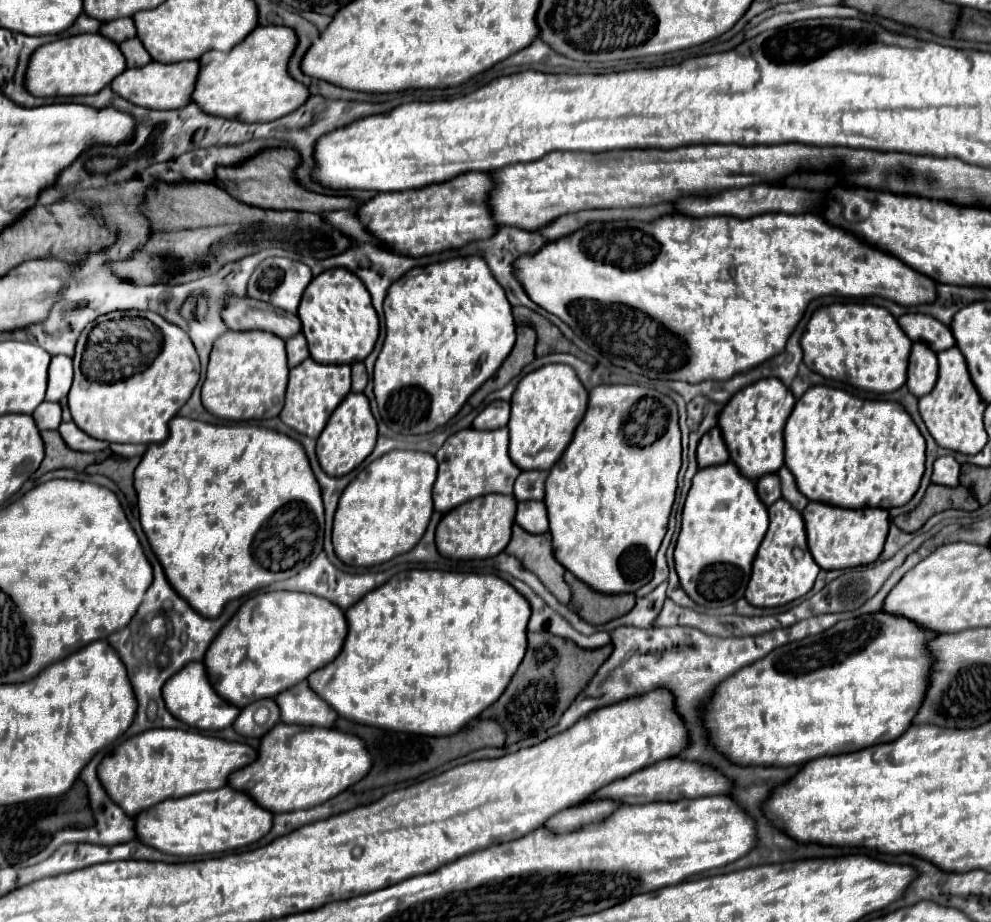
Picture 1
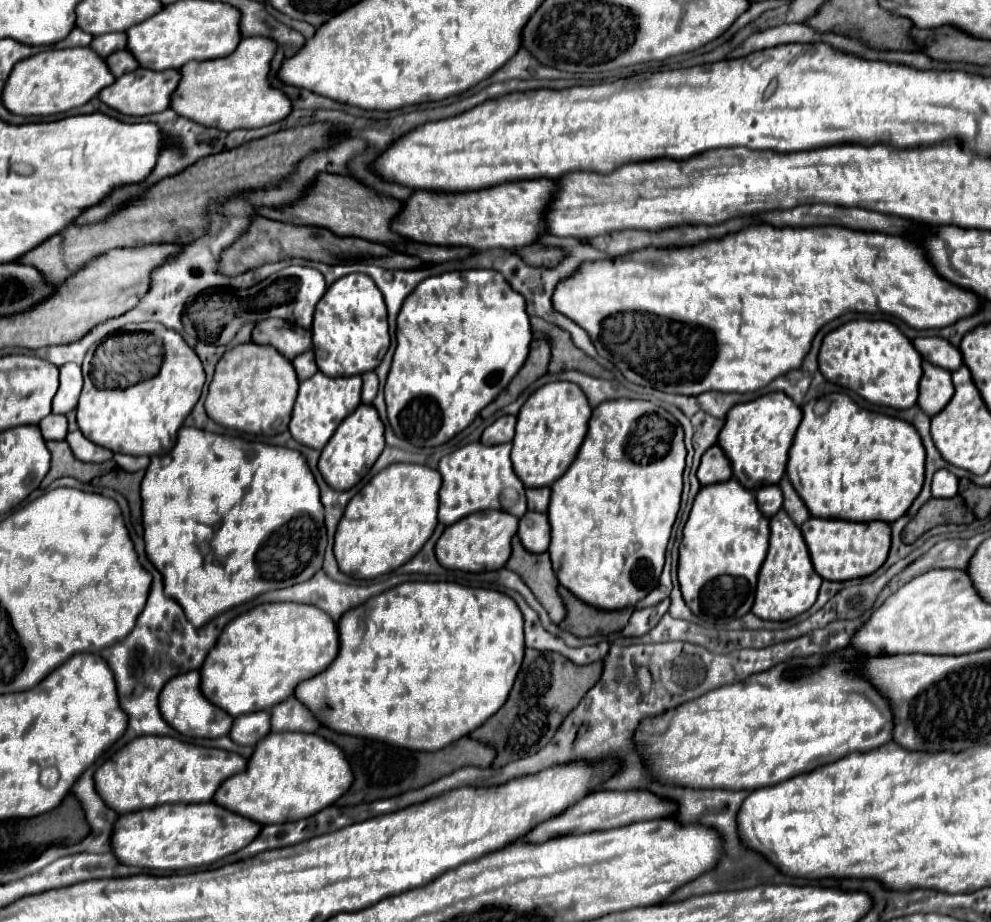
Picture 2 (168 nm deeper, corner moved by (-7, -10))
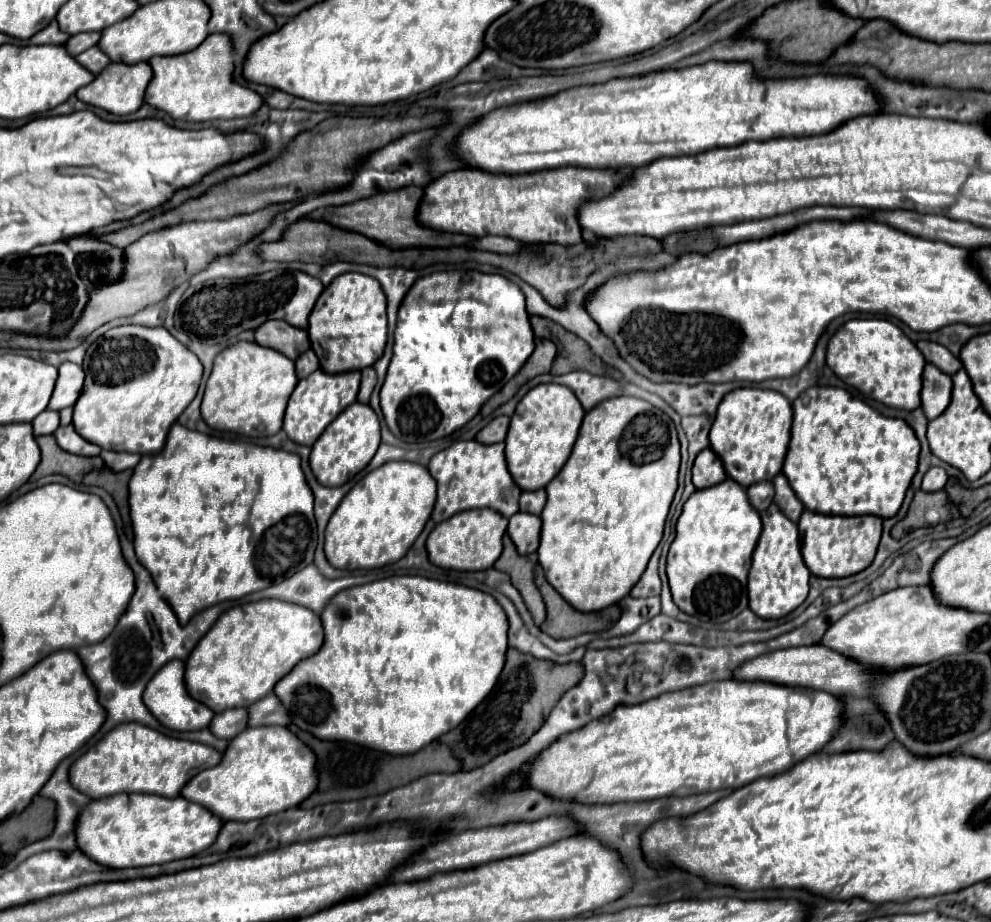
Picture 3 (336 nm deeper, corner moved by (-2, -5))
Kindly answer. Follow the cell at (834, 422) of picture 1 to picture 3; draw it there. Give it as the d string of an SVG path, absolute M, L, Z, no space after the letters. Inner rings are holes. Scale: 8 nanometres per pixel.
M813 386L799 394L793 402L793 428L783 474L803 506L811 512L843 516L875 514L881 518L895 516L901 508L911 478L917 472L917 456L919 440L903 420L881 416L877 410L853 398L843 388Z

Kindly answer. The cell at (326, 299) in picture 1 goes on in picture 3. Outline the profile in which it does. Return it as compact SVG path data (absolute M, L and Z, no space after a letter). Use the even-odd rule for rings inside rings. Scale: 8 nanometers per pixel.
M359 272L337 276L319 296L307 328L311 348L319 356L321 368L329 374L363 370L373 366L387 344L387 314L385 296L379 282Z

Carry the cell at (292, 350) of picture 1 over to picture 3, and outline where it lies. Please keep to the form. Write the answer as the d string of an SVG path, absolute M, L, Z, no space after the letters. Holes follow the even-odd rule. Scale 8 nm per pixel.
M307 350L303 356L299 356L299 360L295 362L295 368L297 368L297 376L299 378L305 378L311 372L315 372L319 368L319 360L317 360L315 352L313 350Z

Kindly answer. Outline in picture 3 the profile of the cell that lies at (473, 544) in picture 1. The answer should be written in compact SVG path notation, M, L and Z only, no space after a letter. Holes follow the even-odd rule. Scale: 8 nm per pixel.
M467 510L451 516L449 520L437 524L427 538L429 562L445 570L477 572L487 570L495 564L503 550L503 534L507 530L507 518L495 510Z

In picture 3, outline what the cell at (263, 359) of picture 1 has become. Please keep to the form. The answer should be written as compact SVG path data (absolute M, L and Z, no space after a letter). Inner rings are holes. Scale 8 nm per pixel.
M237 342L215 358L201 404L201 416L213 430L237 432L251 438L273 436L281 430L287 400L297 382L293 360L257 342Z

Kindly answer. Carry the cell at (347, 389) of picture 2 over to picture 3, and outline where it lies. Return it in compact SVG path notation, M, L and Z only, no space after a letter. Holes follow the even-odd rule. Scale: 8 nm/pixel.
M315 370L311 376L299 380L297 388L289 398L289 406L283 418L285 434L303 446L313 446L315 440L323 434L323 430L343 412L349 404L355 402L359 392L361 372L345 372L345 374L327 374L323 370Z

